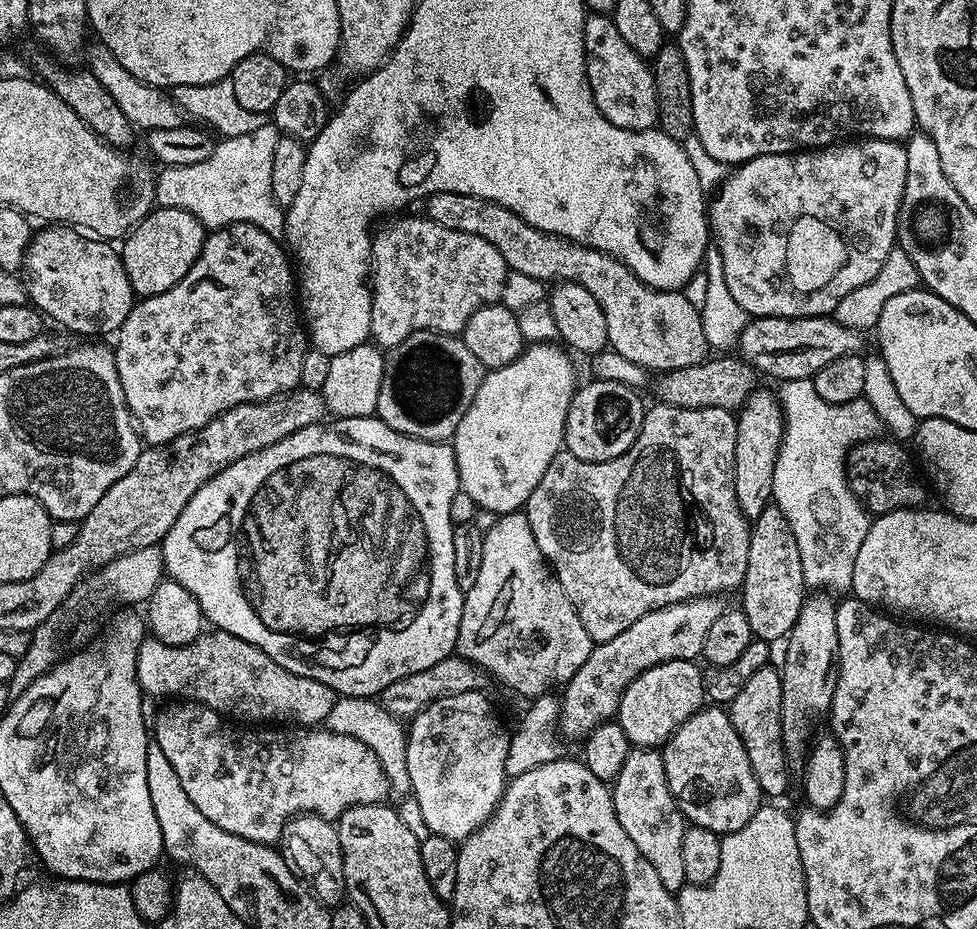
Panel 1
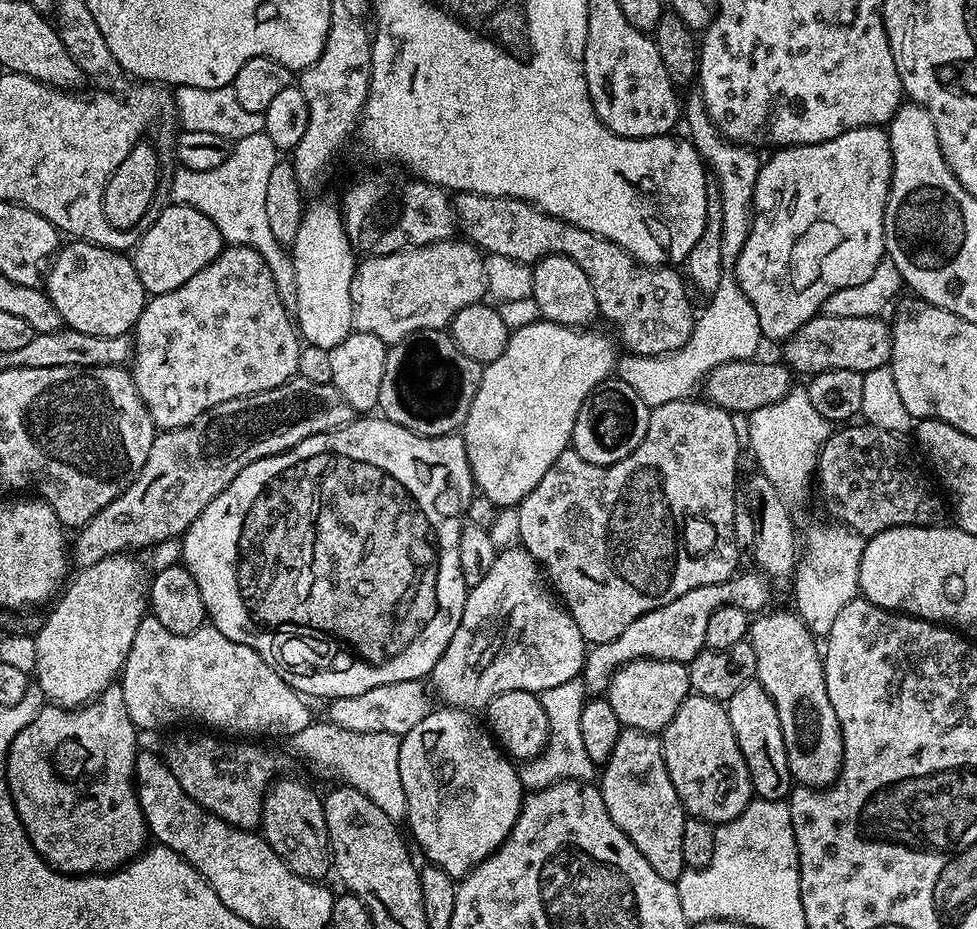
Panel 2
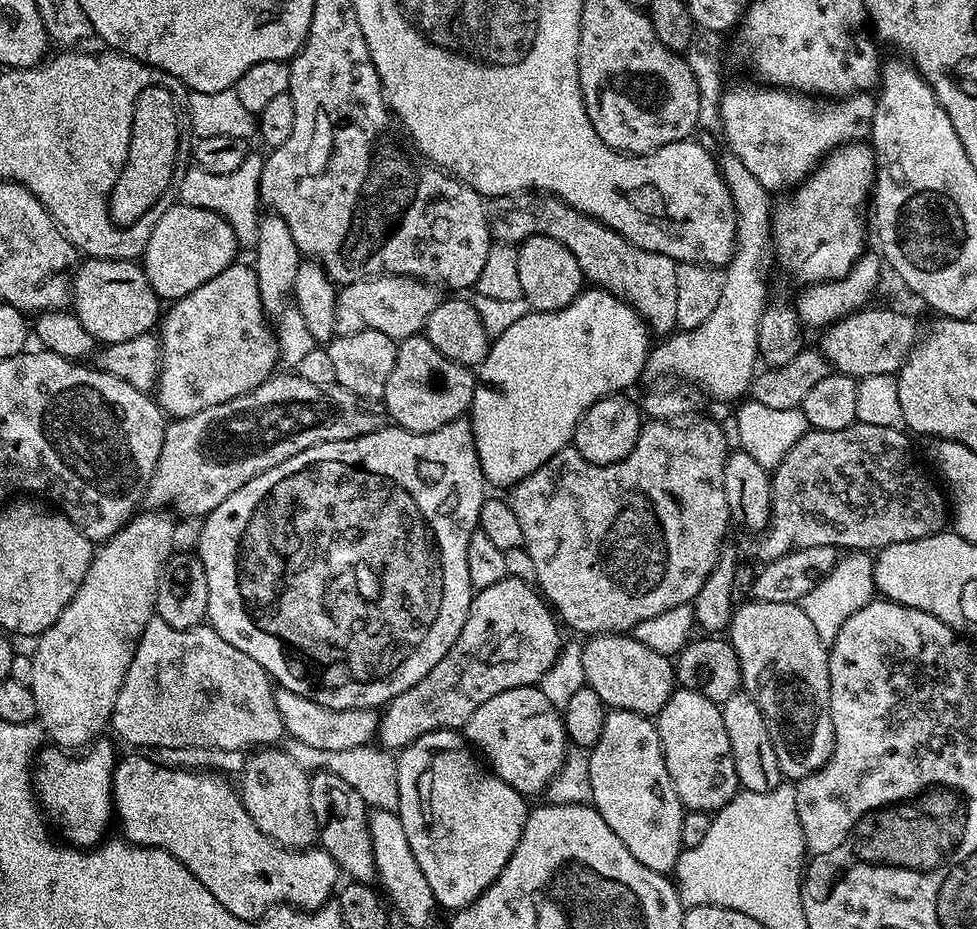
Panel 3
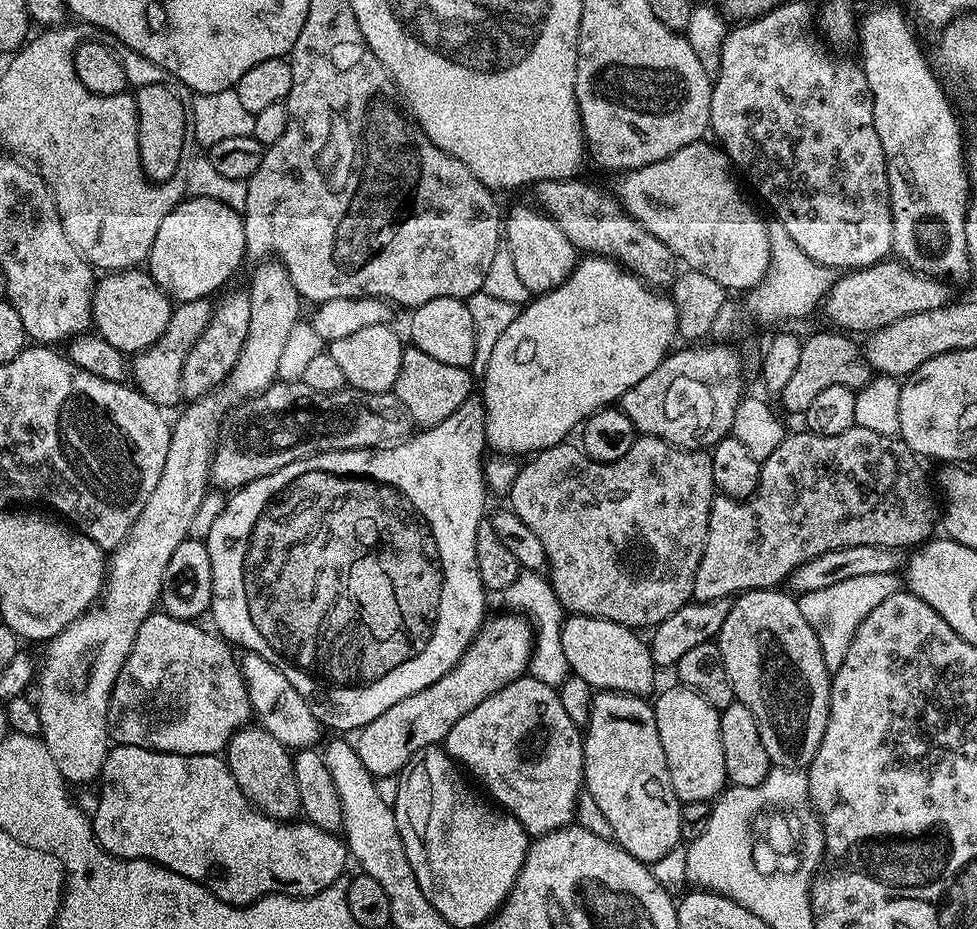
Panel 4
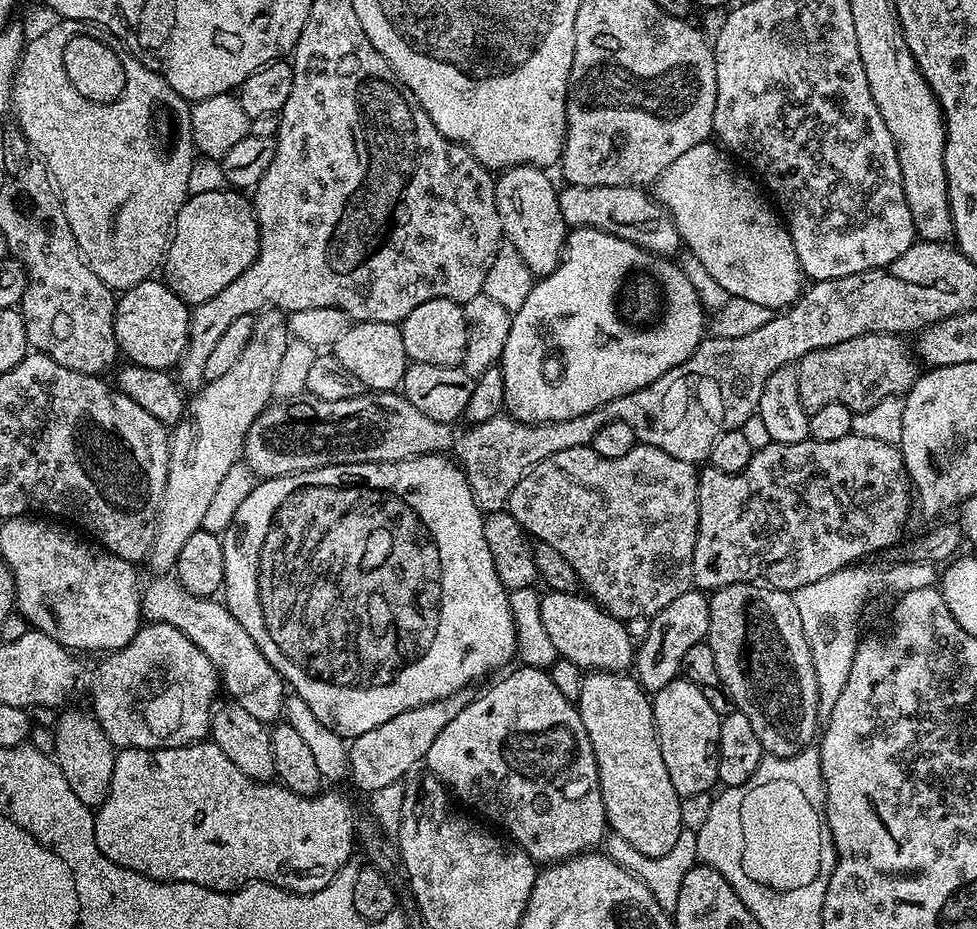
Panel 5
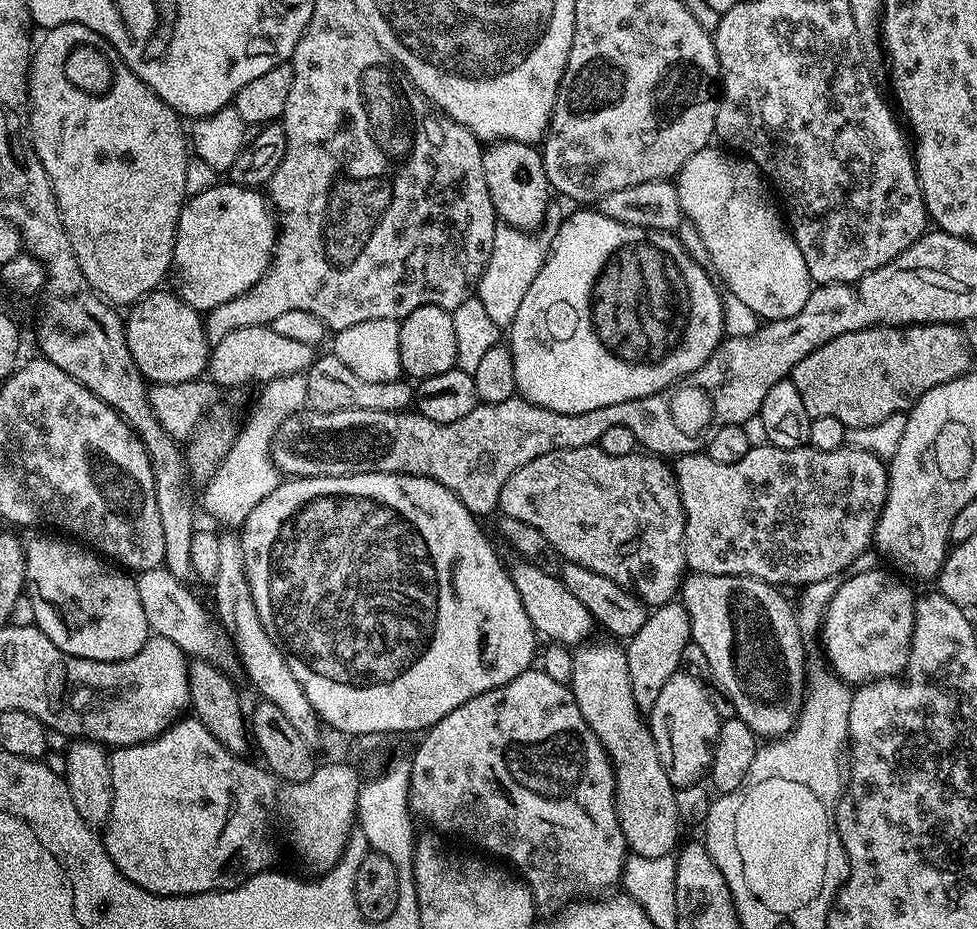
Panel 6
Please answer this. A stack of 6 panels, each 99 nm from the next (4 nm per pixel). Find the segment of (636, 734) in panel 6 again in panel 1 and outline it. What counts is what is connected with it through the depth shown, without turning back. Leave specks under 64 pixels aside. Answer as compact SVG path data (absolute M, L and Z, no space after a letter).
M633 747L626 754L626 762L618 772L618 778L611 781L612 801L618 814L618 822L622 822L622 830L630 834L630 842L638 846L642 858L654 866L662 886L670 893L677 893L685 886L684 864L682 862L682 834L686 821L676 805L676 799L670 794L670 786L666 782L664 757L654 748Z

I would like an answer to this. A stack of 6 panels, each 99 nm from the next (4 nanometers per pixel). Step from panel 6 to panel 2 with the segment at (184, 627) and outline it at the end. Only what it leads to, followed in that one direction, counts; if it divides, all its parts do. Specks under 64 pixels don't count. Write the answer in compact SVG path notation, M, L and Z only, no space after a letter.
M407 680L406 682L390 682L386 686L374 686L374 690L366 690L366 694L354 694L346 698L338 698L327 705L326 720L346 731L357 733L385 732L388 735L405 736L422 718L433 711L433 697L424 680Z

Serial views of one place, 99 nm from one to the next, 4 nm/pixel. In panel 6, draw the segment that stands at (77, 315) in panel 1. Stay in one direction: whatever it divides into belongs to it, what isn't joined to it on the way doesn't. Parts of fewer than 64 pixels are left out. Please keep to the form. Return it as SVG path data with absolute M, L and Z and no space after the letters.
M164 291L149 292L127 309L124 333L130 346L130 354L145 381L152 384L173 384L201 379L208 367L210 351L201 313L180 299L175 291Z

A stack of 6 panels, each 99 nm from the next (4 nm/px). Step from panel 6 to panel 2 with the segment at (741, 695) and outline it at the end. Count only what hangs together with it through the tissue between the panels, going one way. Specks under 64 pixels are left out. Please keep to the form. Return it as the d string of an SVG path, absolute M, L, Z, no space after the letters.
M765 611L750 624L750 642L756 659L755 679L770 694L778 710L784 743L784 762L797 785L825 790L835 785L843 766L844 744L838 714L831 706L817 637L800 621L795 611Z

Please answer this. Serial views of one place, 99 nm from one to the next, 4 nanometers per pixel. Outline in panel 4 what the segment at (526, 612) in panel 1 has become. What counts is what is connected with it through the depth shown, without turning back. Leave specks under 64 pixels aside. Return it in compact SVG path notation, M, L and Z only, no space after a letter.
M519 614L504 615L508 616L489 615L485 619L462 658L438 682L426 686L426 690L418 690L418 694L410 694L410 698L402 698L402 702L394 702L386 714L378 714L374 722L359 729L354 747L372 777L392 778L403 773L418 750L443 742L458 718L470 714L478 702L486 702L490 694L527 673L534 629Z

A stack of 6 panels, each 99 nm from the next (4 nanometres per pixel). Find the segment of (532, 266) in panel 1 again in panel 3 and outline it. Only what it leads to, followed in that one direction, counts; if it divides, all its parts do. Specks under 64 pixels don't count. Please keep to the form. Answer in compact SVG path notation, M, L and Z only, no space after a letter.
M529 190L527 192L507 192L501 196L491 197L486 204L488 210L488 225L492 231L493 241L519 246L528 236L549 236L554 242L562 242L570 254L578 261L585 281L589 285L603 288L605 292L614 294L618 299L626 301L653 333L668 334L677 327L677 275L675 273L677 261L671 260L666 254L658 254L650 250L642 250L634 246L622 234L606 228L602 222L582 214L565 200L557 196L550 196L543 192Z

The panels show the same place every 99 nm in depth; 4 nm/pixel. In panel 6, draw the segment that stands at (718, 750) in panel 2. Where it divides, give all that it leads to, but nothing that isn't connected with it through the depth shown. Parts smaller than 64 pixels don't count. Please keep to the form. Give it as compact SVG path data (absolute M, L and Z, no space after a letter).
M683 670L675 672L666 686L662 686L658 702L654 702L650 713L650 727L660 765L662 770L666 770L666 778L670 778L675 789L701 783L712 767L712 751L722 717L718 710L714 710L710 692L700 684L703 683L697 677L690 676Z

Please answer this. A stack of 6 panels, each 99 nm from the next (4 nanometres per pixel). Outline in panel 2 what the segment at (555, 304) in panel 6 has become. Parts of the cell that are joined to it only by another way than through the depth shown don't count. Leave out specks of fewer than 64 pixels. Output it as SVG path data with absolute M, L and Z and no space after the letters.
M541 318L530 326L515 329L508 337L506 350L502 350L494 362L483 365L482 382L478 386L478 394L474 394L462 435L475 491L490 498L497 508L519 506L526 494L542 482L558 454L569 451L574 422L578 418L578 410L582 410L582 402L586 402L588 395L613 375L618 359L617 345L611 335L603 336L592 331L551 324Z

